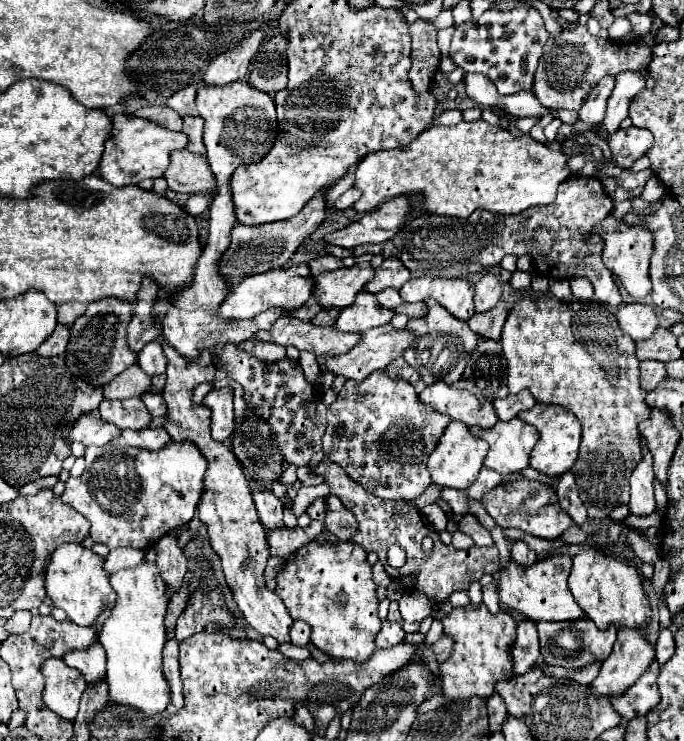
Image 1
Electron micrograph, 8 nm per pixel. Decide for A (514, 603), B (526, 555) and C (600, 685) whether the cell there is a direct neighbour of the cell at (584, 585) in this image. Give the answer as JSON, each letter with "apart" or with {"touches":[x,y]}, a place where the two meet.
{"A":{"touches":[571,591]},"B":"apart","C":{"touches":[631,627]}}

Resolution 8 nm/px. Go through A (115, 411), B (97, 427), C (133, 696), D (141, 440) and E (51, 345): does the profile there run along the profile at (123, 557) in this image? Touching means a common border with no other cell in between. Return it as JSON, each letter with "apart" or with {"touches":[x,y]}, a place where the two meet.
{"A":"apart","B":"apart","C":{"touches":[128,567]},"D":"apart","E":"apart"}

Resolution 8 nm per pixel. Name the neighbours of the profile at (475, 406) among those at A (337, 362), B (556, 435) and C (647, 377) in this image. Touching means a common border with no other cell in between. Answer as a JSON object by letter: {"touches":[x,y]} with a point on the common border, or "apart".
{"A":"apart","B":"apart","C":"apart"}

